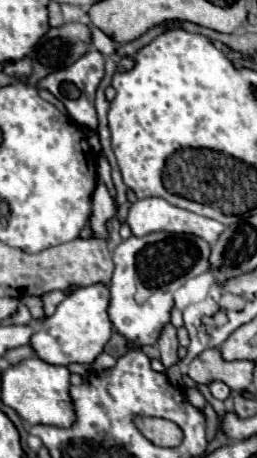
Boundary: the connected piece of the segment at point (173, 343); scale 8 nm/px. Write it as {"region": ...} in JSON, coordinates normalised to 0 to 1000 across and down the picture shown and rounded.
{"region":[[[650,710],[626,727],[626,740],[619,740],[619,766],[626,766],[626,793],[650,801],[696,793],[696,779],[689,779],[689,723],[673,710]]]}

